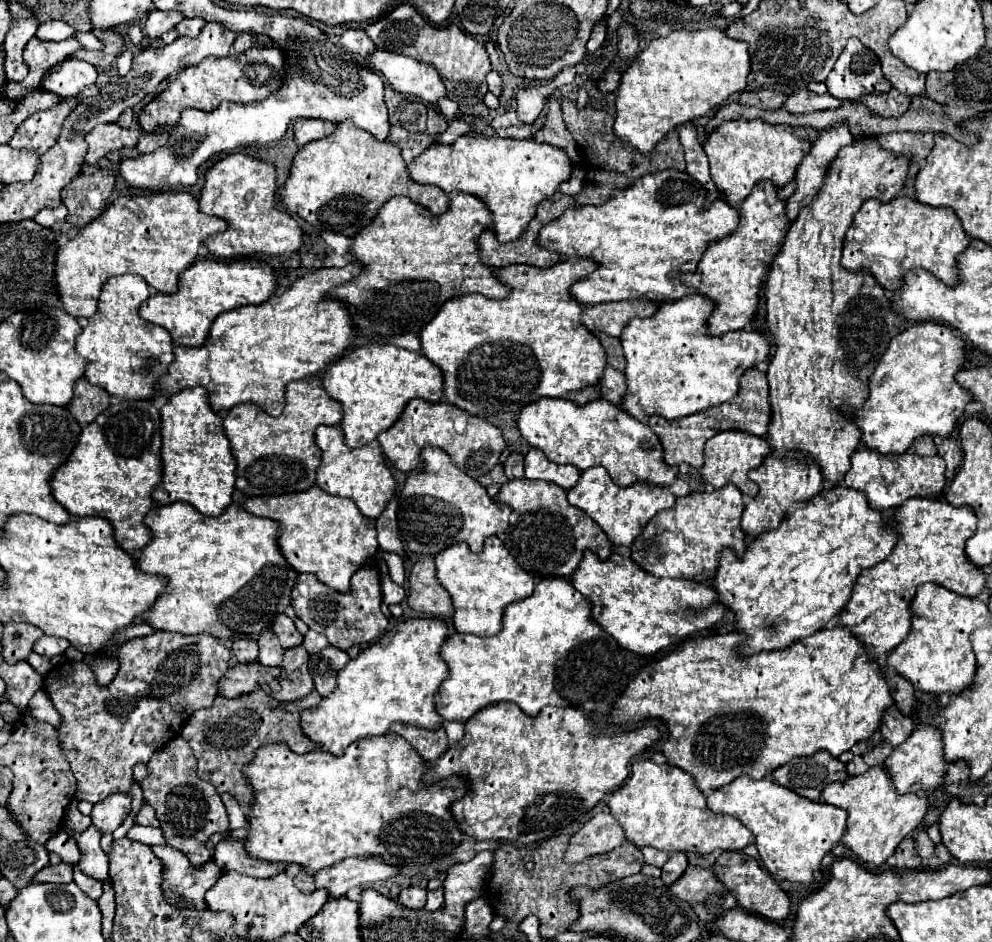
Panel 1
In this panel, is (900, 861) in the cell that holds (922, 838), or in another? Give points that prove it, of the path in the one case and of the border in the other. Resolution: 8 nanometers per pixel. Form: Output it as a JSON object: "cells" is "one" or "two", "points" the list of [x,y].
{"cells":"two","points":[[913,836],[915,851],[925,861]]}

